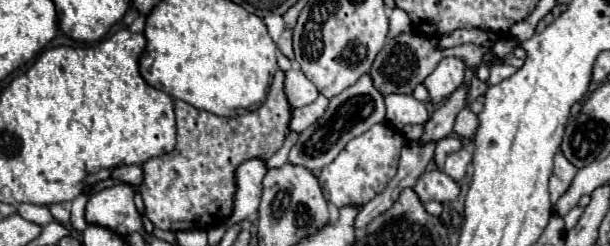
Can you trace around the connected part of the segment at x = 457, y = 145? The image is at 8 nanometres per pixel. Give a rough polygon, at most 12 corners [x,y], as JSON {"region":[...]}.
{"region":[[445,137],[437,141],[435,165],[443,169],[447,155],[463,147],[461,139]]}

